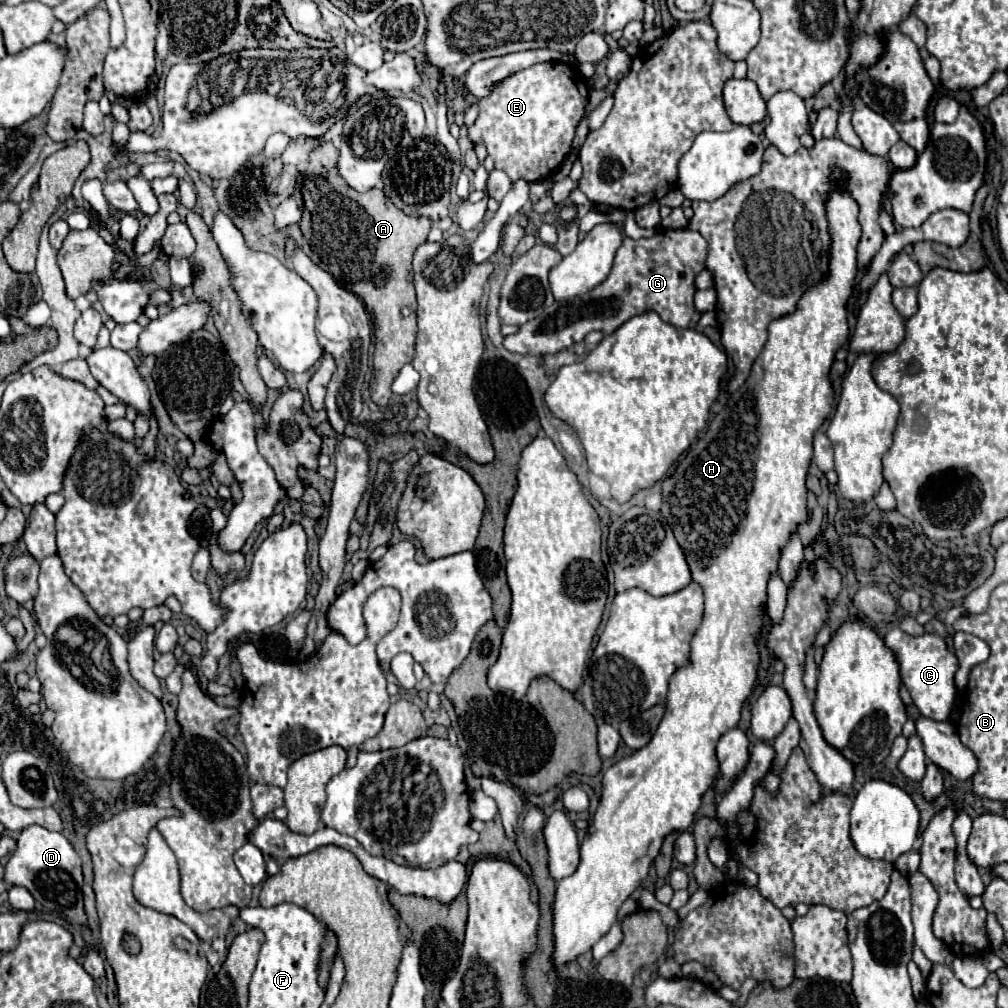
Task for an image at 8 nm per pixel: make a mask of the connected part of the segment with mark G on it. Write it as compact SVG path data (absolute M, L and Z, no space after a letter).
M658 229L650 239L626 237L616 253L614 267L604 283L586 295L554 303L544 313L524 323L518 333L504 337L504 347L520 355L558 353L584 341L590 331L610 335L630 317L656 311L666 323L676 327L696 327L700 313L694 309L694 277L704 269L706 239L690 229Z

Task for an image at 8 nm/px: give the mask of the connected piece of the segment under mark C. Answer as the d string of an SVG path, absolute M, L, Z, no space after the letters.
M892 627L884 635L884 645L894 651L898 667L900 667L900 679L908 687L910 697L918 711L924 717L932 717L936 721L946 721L950 717L954 699L956 699L956 683L954 683L954 673L958 671L958 659L948 651L948 645L942 637L938 635L922 635L922 637L912 637L898 627Z

